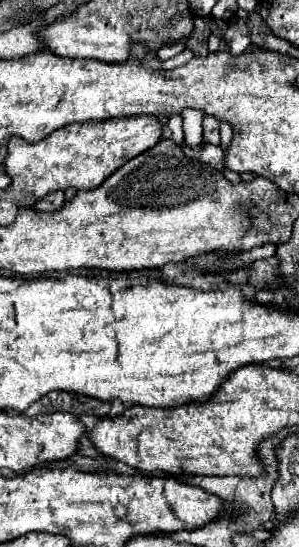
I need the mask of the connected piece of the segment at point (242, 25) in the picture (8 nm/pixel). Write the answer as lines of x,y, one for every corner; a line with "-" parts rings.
237,18
233,22
229,22
229,28
225,32
225,42
231,50
231,54
241,54
243,50
247,50
251,46
251,30
249,30
249,22
243,18

